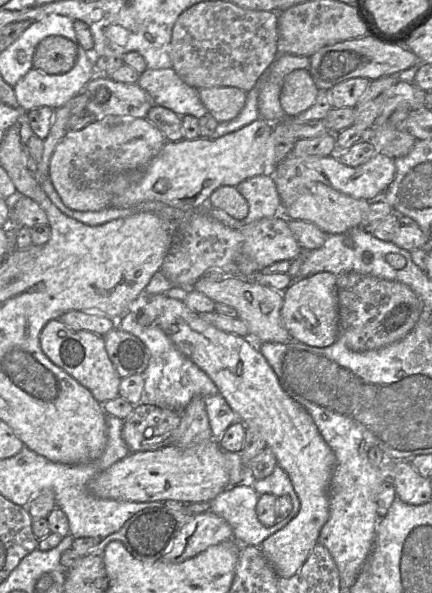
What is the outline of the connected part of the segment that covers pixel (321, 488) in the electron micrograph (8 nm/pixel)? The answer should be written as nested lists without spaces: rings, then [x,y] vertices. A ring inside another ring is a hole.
[[[166,294],[149,295],[147,304],[157,310],[155,324],[184,356],[210,377],[237,415],[237,420],[259,431],[266,446],[274,453],[277,464],[288,474],[300,501],[300,510],[285,527],[266,538],[259,547],[279,577],[292,577],[318,543],[320,531],[329,518],[328,487],[336,464],[333,451],[319,433],[311,415],[282,389],[274,370],[259,351],[259,347],[253,345],[250,339],[214,327],[203,320],[200,314],[190,310],[183,301],[170,298]]]

